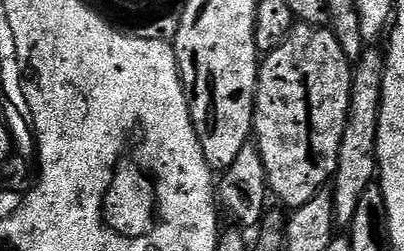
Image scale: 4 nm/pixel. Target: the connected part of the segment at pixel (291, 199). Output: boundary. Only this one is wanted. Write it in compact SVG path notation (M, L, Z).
M297 22L292 28L290 37L278 45L269 55L263 56L260 64L260 76L256 79L256 108L252 114L252 129L254 132L254 142L260 150L262 165L266 165L266 177L268 178L268 189L273 196L276 195L288 206L288 209L295 209L306 205L310 197L314 197L319 191L325 190L326 184L335 176L336 166L338 165L338 145L342 145L342 129L346 129L348 120L348 106L352 96L352 72L353 64L342 53L342 45L334 37L334 33L328 27L312 27L308 23Z

